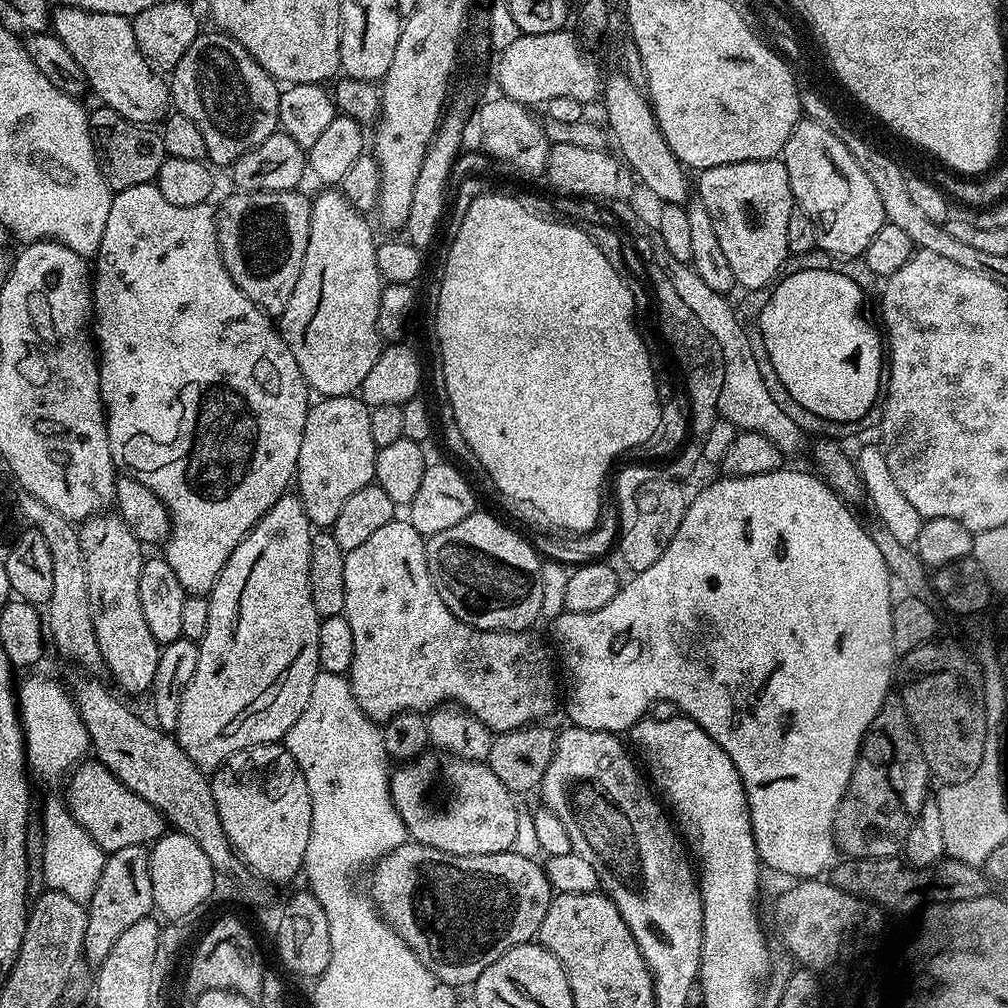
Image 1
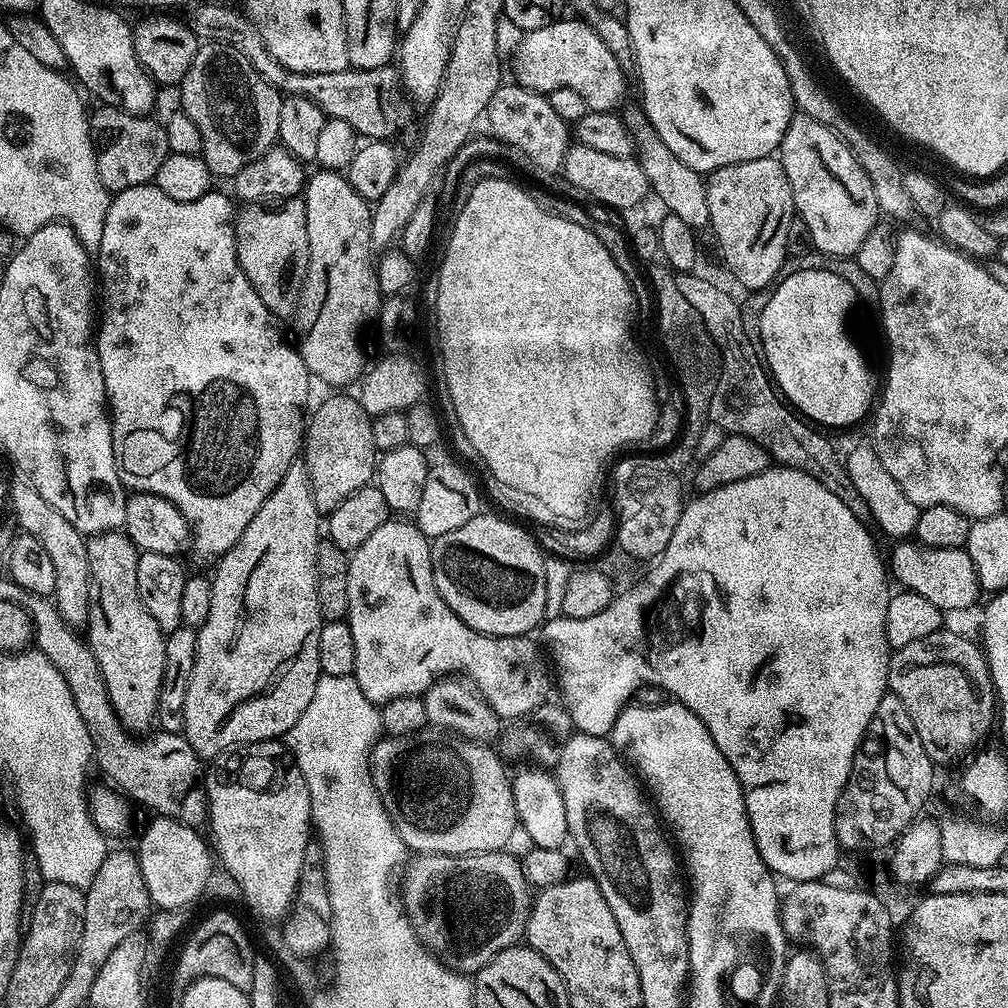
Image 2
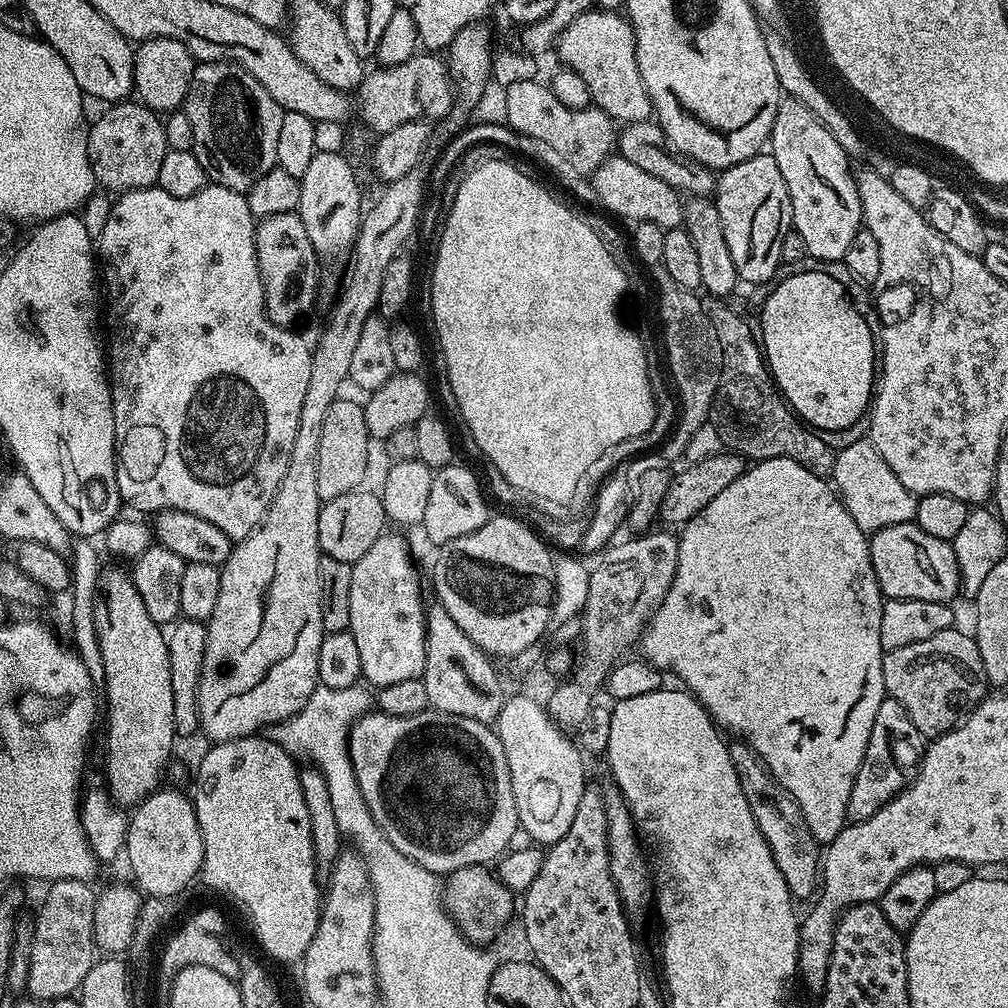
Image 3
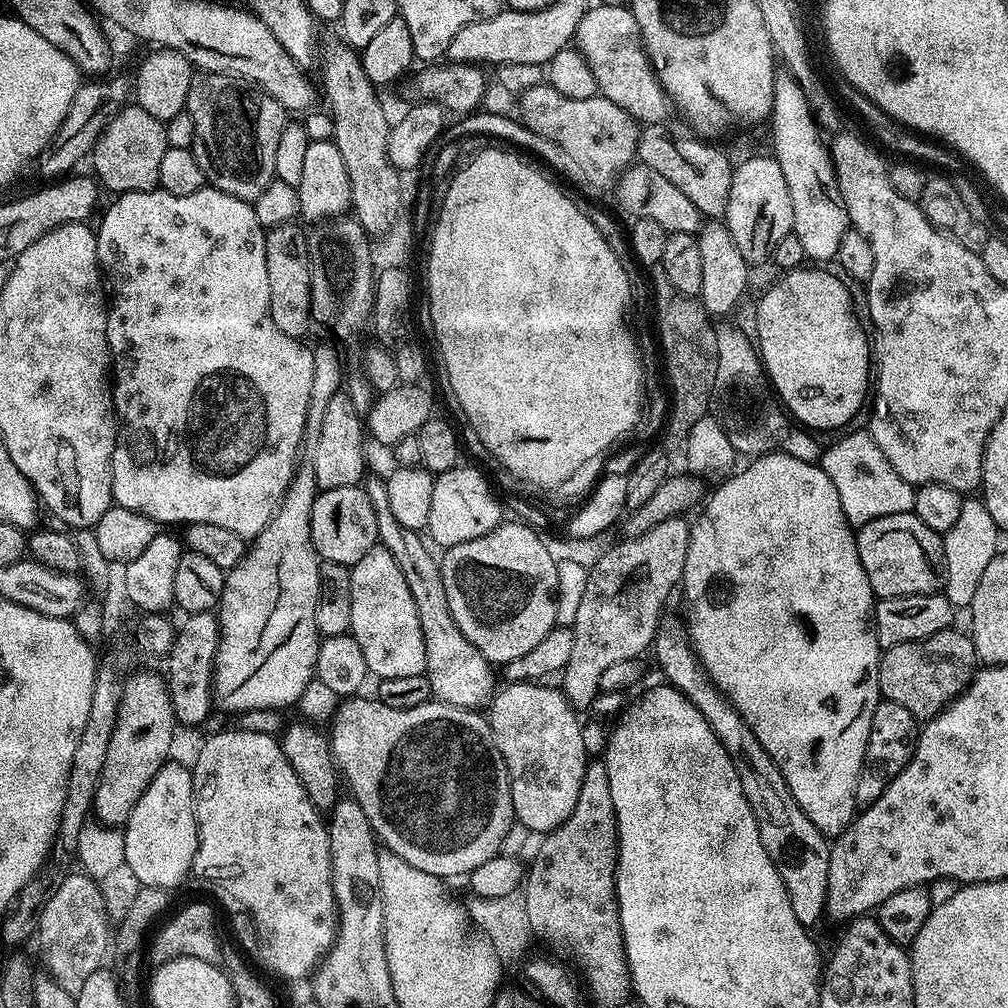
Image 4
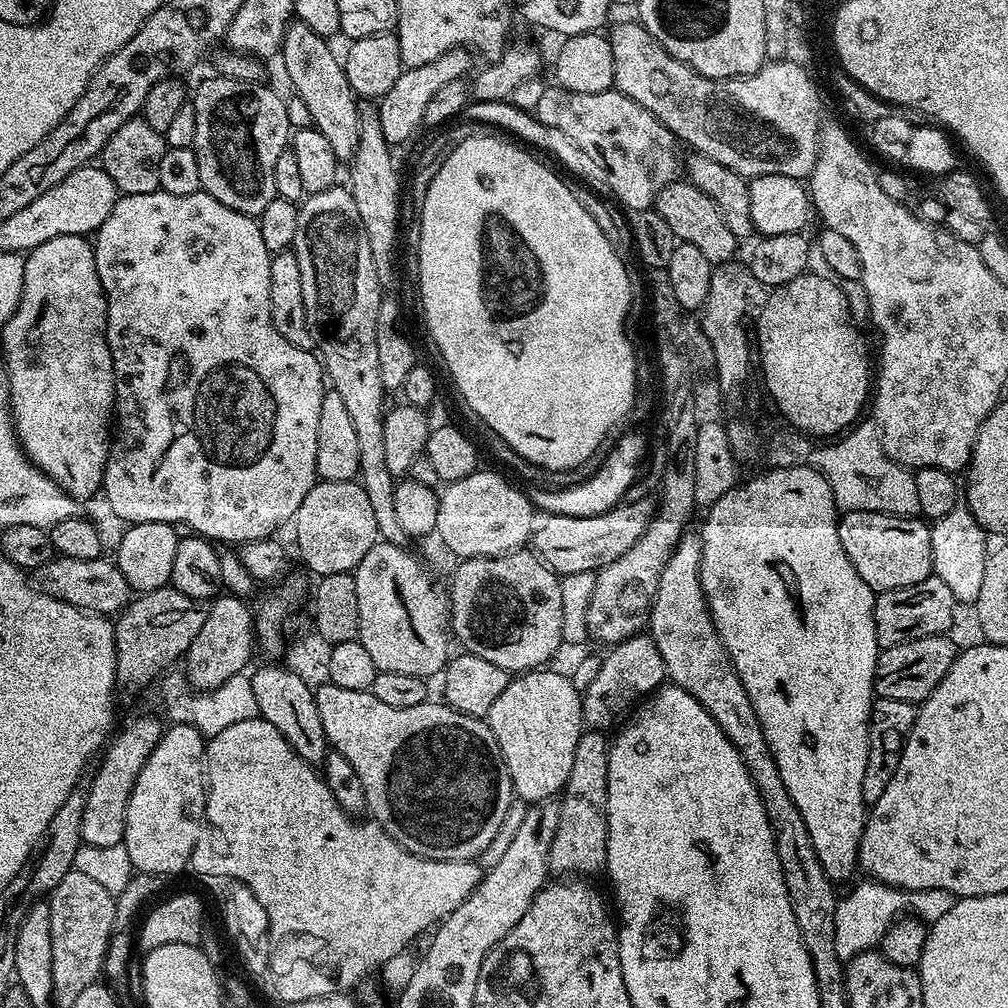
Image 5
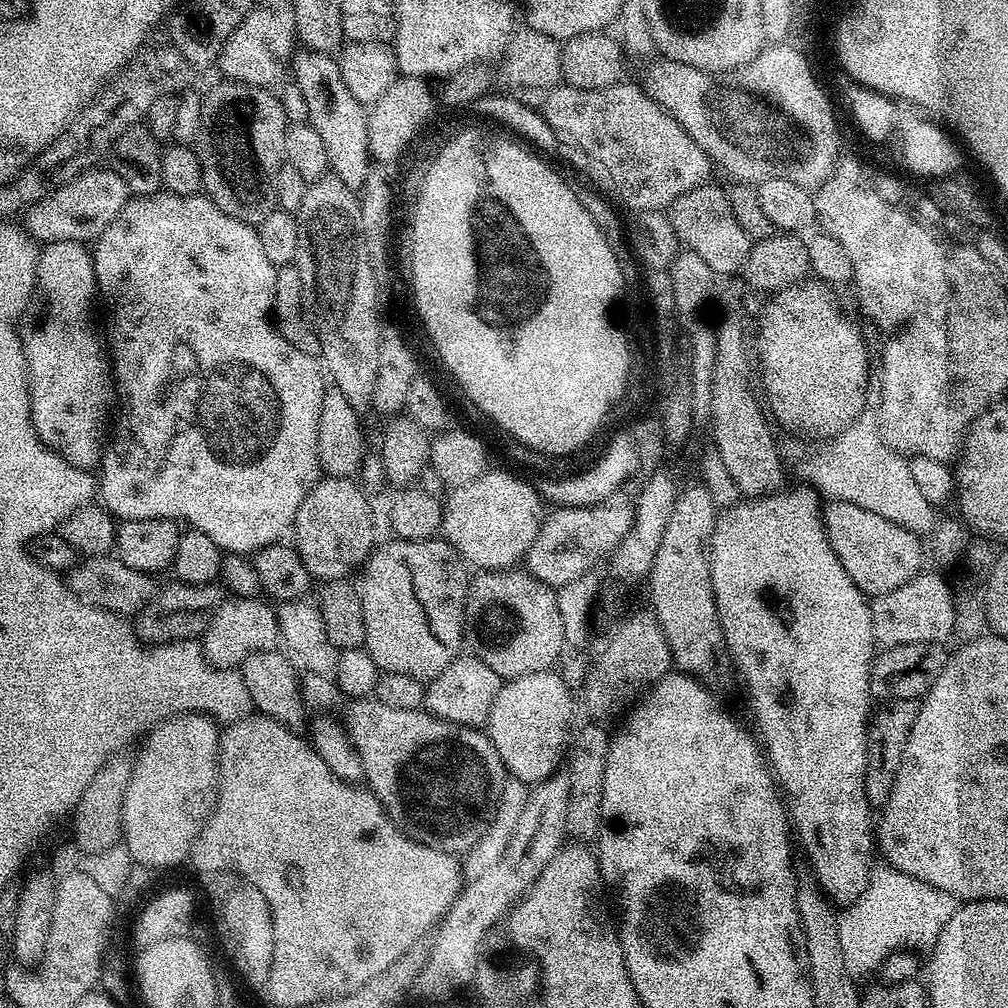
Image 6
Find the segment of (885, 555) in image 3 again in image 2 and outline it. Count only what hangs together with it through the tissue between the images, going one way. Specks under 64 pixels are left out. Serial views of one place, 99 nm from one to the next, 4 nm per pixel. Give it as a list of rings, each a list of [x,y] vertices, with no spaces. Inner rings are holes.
[[[912,538],[893,544],[896,545],[892,548],[892,560],[890,556],[890,576],[895,583],[896,580],[900,583],[901,589],[930,598],[945,614],[960,612],[982,596],[979,574],[964,548],[925,548]]]

